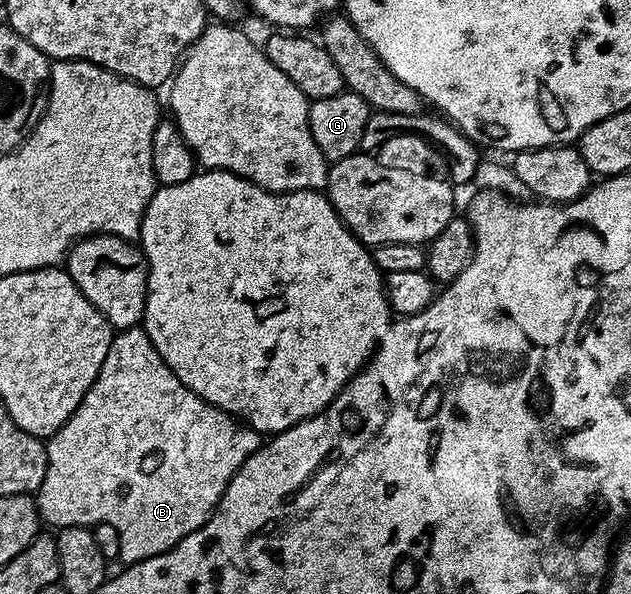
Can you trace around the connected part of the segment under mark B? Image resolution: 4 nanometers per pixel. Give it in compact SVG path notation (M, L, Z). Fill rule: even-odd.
M133 328L119 331L113 337L110 352L106 352L106 360L102 360L102 368L98 372L94 384L86 392L86 396L82 396L78 408L69 416L66 424L62 424L62 428L58 428L58 432L47 439L46 445L48 447L46 476L35 495L41 519L45 523L60 522L59 524L64 526L87 526L89 528L97 526L99 522L114 524L114 528L118 528L120 533L119 561L131 564L146 560L150 556L166 553L170 548L177 546L186 536L190 536L190 532L202 528L202 524L206 524L206 520L215 512L222 492L226 492L226 488L238 472L238 468L242 468L244 461L262 445L262 435L259 430L252 429L240 419L233 418L224 410L211 406L209 402L202 400L194 392L190 392L190 388L186 388L186 384L182 384L182 380L178 380L178 376L174 376L174 372L170 372L170 368L164 363L162 356L158 356L158 352L145 330Z

